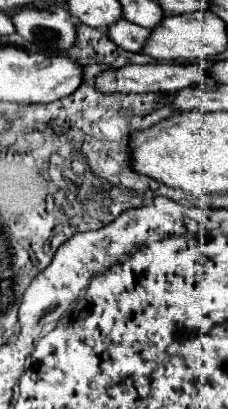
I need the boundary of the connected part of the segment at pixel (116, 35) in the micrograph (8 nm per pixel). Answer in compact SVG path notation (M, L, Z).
M124 18L108 28L110 40L114 44L118 44L120 48L128 50L128 52L142 52L144 50L144 42L148 42L148 34L150 32L152 32L150 28L136 26L134 22L128 22Z

